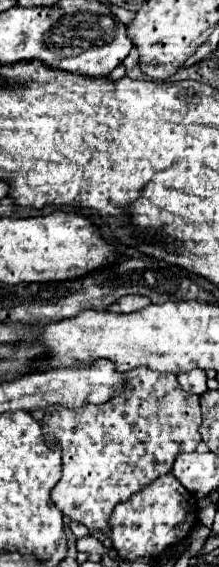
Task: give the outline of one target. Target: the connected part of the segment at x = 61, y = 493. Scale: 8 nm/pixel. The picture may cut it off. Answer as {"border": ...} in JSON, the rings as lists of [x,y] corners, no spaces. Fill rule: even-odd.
{"border":[[[138,367],[134,371],[126,371],[126,397],[124,395],[116,395],[114,399],[106,401],[104,405],[86,405],[86,407],[78,407],[78,409],[68,409],[68,407],[62,407],[62,405],[52,405],[44,411],[44,419],[40,421],[42,425],[42,431],[44,431],[44,437],[48,443],[52,445],[58,445],[60,451],[62,451],[62,477],[60,481],[56,483],[56,487],[52,489],[52,501],[54,505],[70,519],[70,521],[78,521],[82,525],[88,527],[90,533],[96,533],[96,531],[102,531],[102,533],[110,533],[110,525],[108,525],[108,519],[114,511],[114,507],[118,503],[124,503],[128,501],[134,493],[138,493],[140,489],[144,489],[146,485],[150,485],[154,479],[158,479],[160,475],[166,475],[172,471],[172,463],[174,459],[180,455],[180,453],[194,453],[194,449],[198,447],[198,443],[202,441],[200,437],[200,423],[202,423],[202,417],[200,417],[200,397],[198,395],[192,395],[192,393],[186,393],[182,391],[178,379],[174,373],[158,373],[158,371],[150,371],[146,367]]]}

